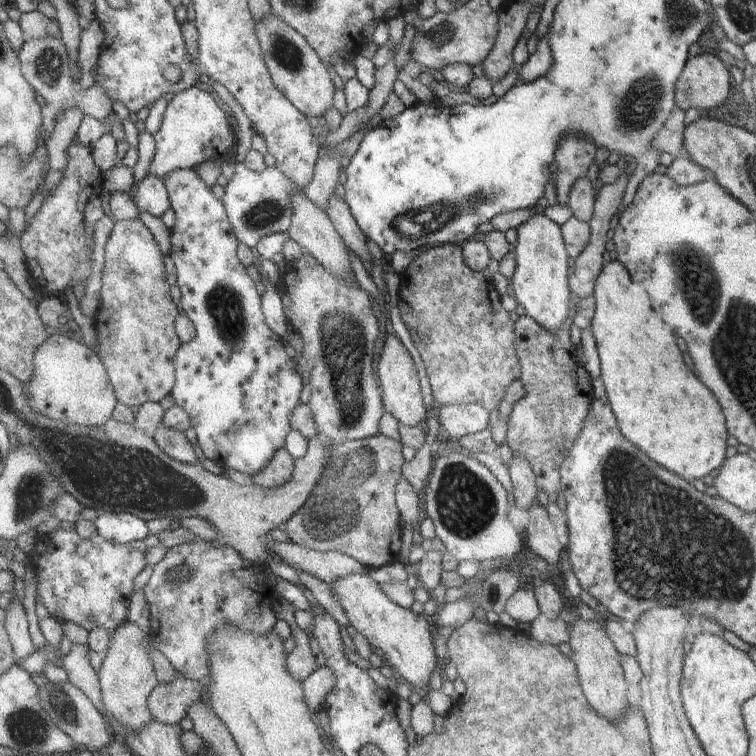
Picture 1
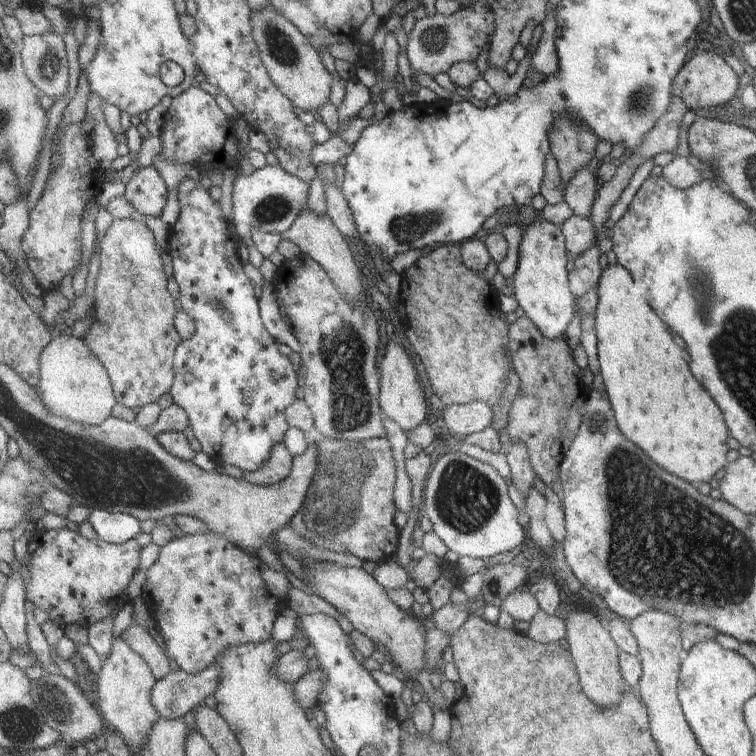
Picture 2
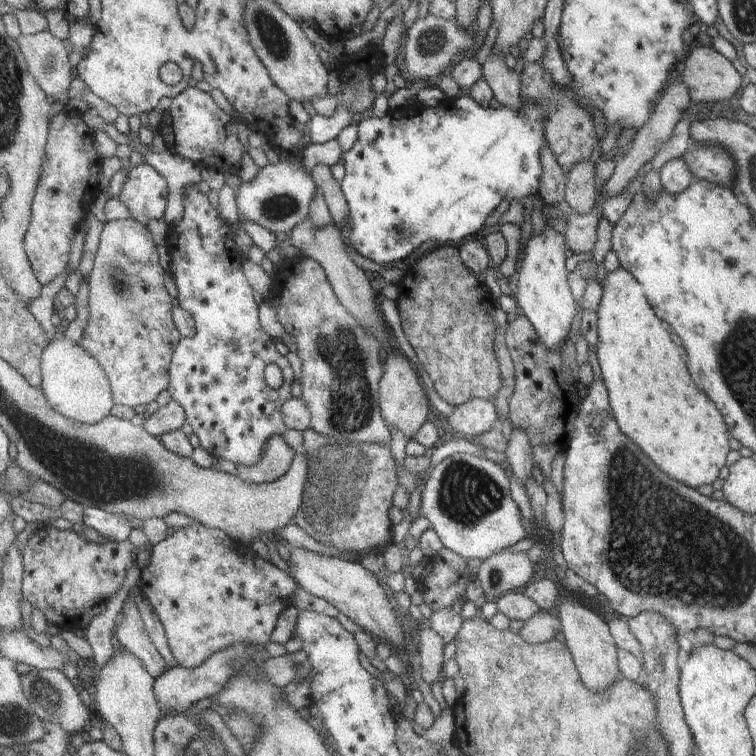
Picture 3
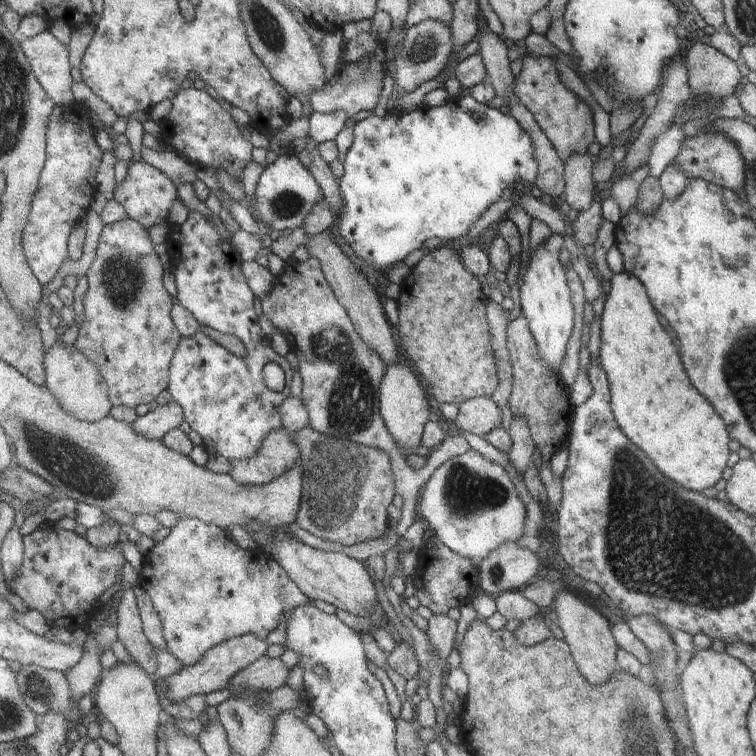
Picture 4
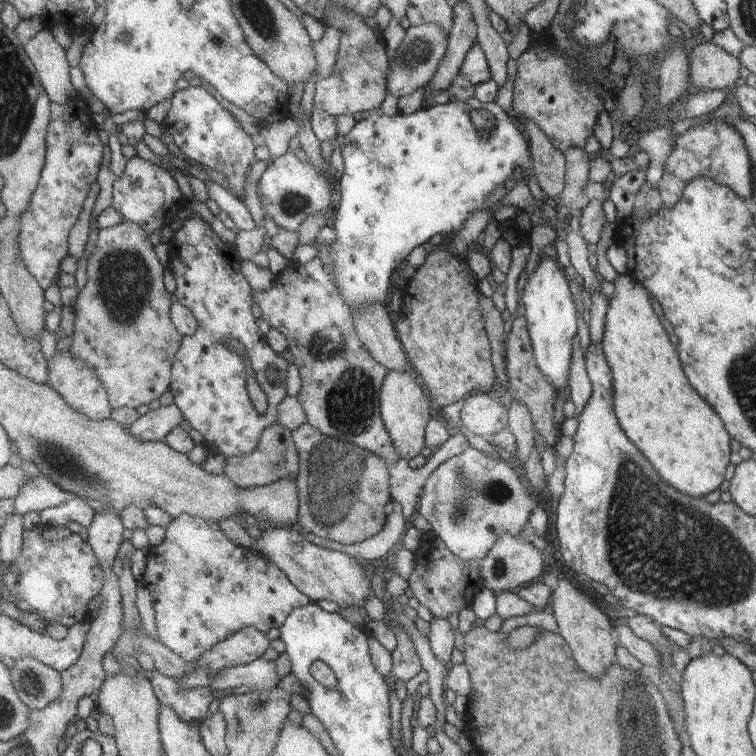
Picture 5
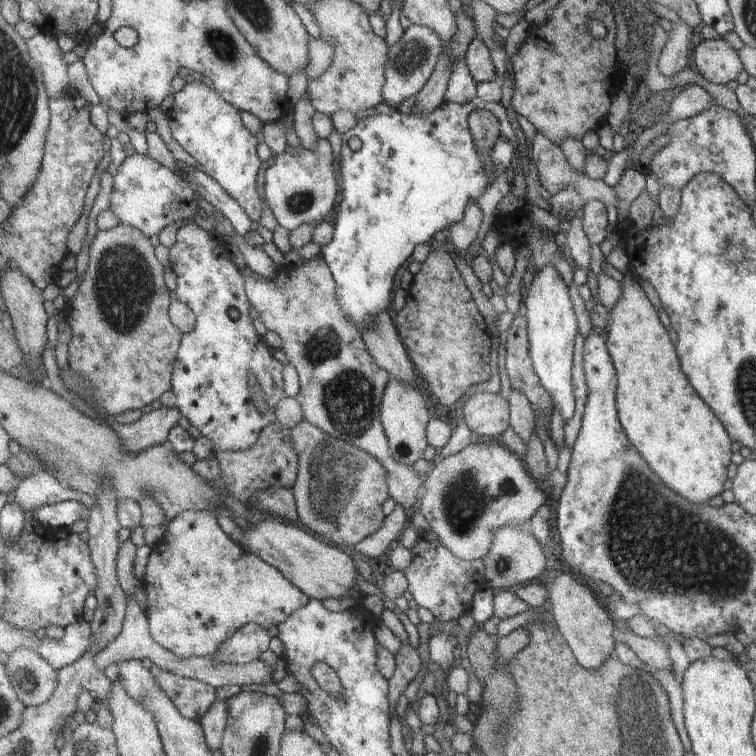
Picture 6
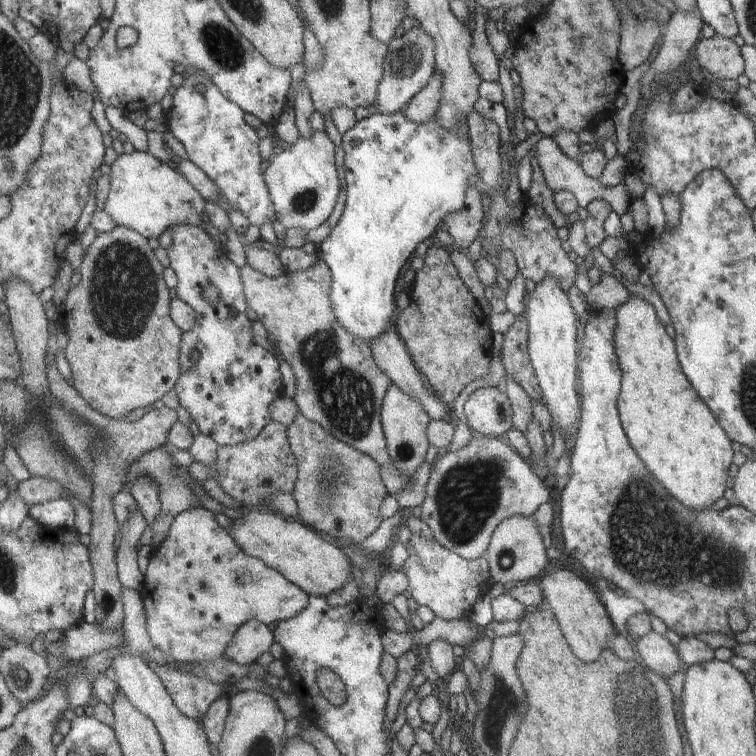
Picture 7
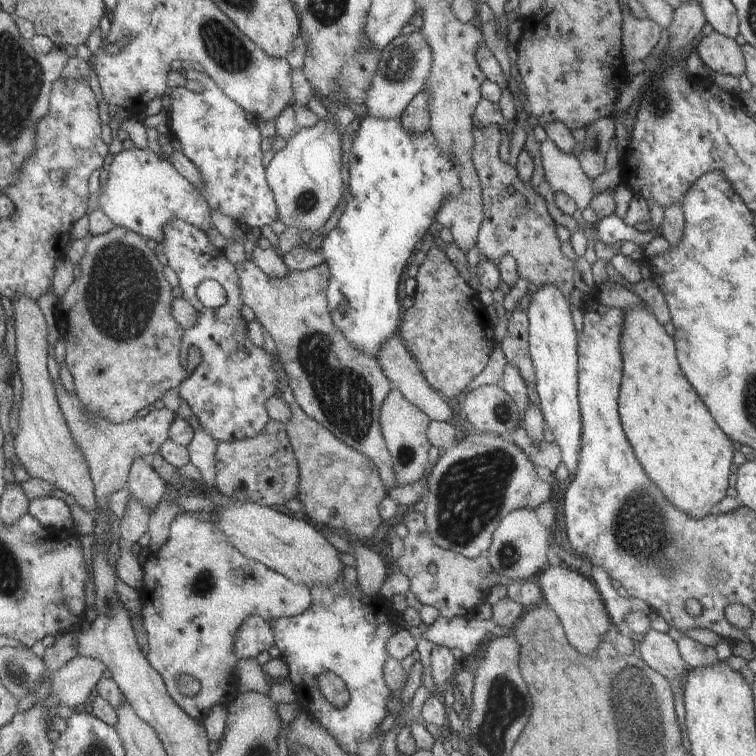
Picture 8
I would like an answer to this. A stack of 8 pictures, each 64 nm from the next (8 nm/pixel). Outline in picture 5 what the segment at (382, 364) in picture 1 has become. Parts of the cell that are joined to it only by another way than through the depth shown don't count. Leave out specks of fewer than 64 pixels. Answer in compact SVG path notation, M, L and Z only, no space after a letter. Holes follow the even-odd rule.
M388 371L384 377L380 391L381 417L397 455L403 459L410 460L420 455L420 450L425 447L426 425L436 415L430 408L429 400L426 390L412 371Z

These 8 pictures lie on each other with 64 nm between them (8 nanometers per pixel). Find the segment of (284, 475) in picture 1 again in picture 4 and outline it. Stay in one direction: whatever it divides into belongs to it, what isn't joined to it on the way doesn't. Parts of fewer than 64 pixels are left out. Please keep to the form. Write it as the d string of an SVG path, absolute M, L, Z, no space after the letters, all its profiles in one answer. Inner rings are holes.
M286 428L270 431L262 441L261 447L250 460L231 460L231 470L228 473L241 485L265 485L276 477L288 472L293 464L299 460L299 448L291 439L291 434Z

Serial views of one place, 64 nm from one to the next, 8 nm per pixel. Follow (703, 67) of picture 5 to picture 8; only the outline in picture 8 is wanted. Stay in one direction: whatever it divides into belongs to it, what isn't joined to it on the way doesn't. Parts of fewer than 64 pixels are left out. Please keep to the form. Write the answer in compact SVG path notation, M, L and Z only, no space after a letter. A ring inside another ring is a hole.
M714 31L708 36L702 36L694 50L712 74L719 72L740 78L745 73L742 49L735 39Z

